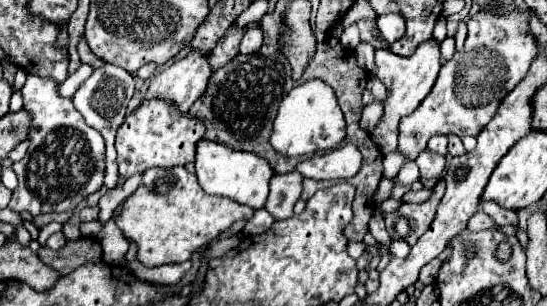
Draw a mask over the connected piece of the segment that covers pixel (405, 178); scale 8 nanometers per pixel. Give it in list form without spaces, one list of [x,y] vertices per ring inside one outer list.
[[[406,162],[406,164],[402,166],[400,174],[398,174],[398,182],[400,182],[400,184],[412,184],[412,182],[418,180],[418,176],[420,176],[418,166],[416,166],[414,162]]]

